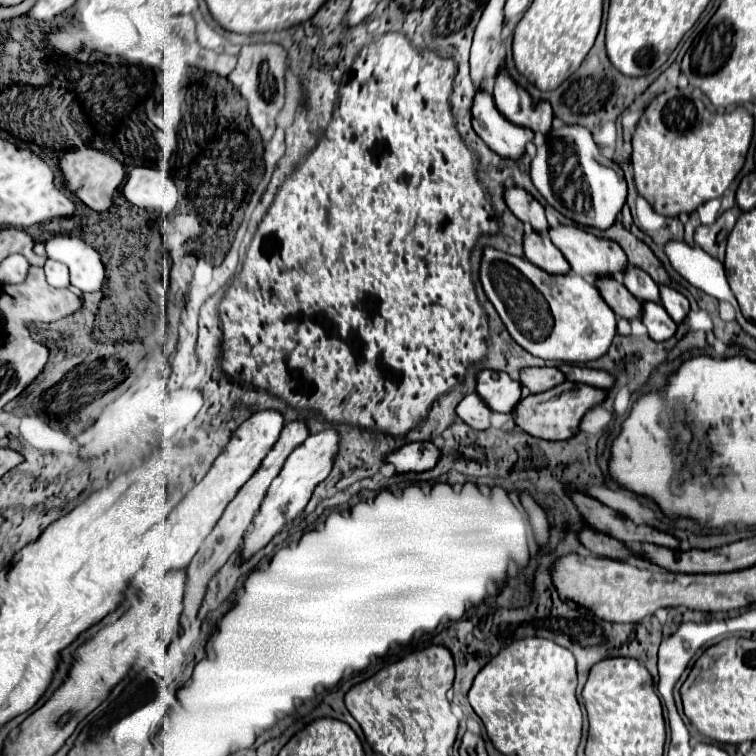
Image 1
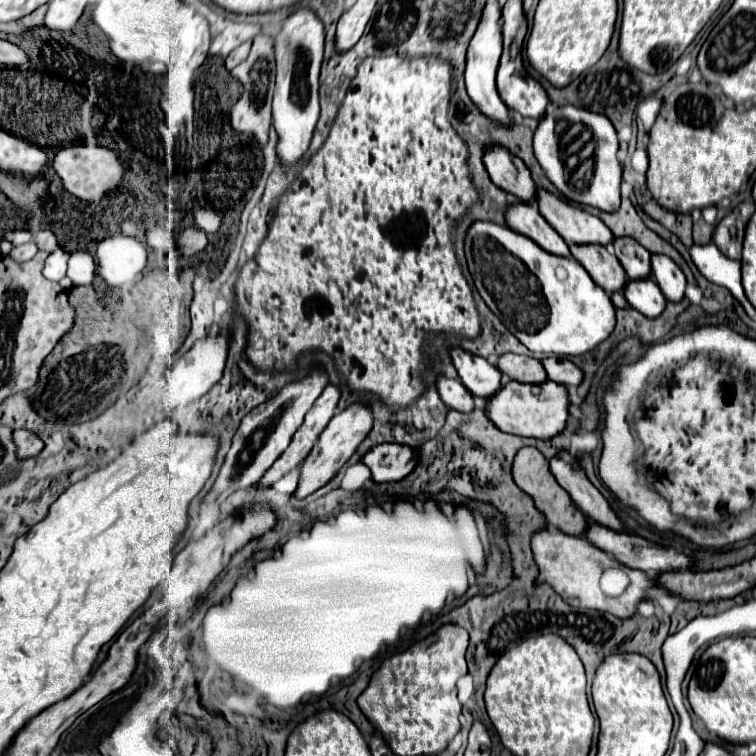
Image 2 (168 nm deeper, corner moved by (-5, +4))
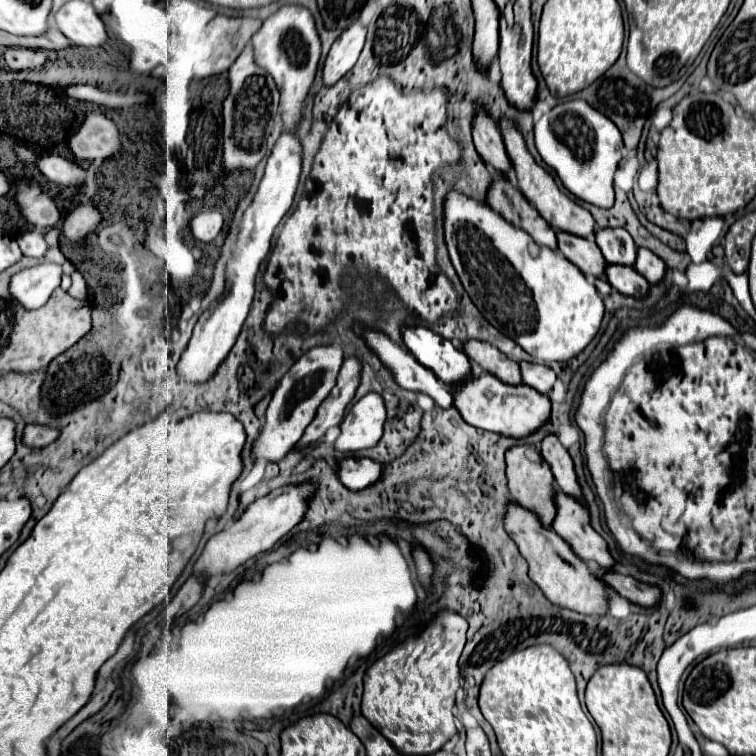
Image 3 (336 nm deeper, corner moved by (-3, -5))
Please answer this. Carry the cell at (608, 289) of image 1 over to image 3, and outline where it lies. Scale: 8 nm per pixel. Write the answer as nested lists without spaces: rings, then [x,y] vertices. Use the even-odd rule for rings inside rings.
[[[559,231],[557,233],[557,247],[587,277],[595,279],[605,271],[607,263],[605,263],[605,259],[603,259],[593,237],[583,239],[583,237],[577,237],[577,235],[569,235],[567,231]]]

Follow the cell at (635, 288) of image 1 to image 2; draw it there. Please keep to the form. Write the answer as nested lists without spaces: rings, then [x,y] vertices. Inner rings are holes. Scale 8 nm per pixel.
[[[615,238],[611,250],[619,258],[629,280],[645,280],[651,276],[651,254],[633,242],[633,238]]]

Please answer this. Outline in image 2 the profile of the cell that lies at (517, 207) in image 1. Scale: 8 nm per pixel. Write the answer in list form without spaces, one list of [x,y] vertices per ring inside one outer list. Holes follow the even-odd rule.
[[[489,150],[485,154],[485,168],[495,186],[515,196],[519,202],[531,202],[537,198],[537,184],[531,178],[527,166],[509,154],[509,150]]]

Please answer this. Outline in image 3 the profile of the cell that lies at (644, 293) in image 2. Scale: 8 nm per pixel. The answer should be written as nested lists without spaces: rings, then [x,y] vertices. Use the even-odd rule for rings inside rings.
[[[607,265],[605,275],[611,287],[625,295],[643,297],[649,289],[647,279],[643,279],[643,275],[639,275],[633,267],[627,267],[627,265]]]

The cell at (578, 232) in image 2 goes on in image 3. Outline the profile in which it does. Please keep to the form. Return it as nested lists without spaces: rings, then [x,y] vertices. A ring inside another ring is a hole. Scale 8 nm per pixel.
[[[501,117],[499,119],[499,129],[501,129],[503,141],[505,141],[505,149],[507,149],[509,161],[513,165],[513,169],[515,169],[515,175],[517,175],[517,187],[537,207],[537,211],[543,215],[543,219],[555,231],[567,231],[567,233],[573,233],[573,235],[579,235],[579,237],[593,235],[593,231],[595,231],[595,219],[591,217],[591,213],[585,207],[581,207],[577,201],[573,201],[567,193],[563,193],[559,189],[559,185],[555,183],[553,175],[531,157],[531,153],[529,153],[529,149],[525,145],[523,133],[519,131],[519,127],[515,127],[515,123],[511,119]]]

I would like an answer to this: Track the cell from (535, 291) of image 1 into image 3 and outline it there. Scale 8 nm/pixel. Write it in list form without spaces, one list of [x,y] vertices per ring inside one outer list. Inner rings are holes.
[[[449,191],[443,201],[443,229],[451,263],[481,315],[541,363],[569,361],[597,335],[603,301],[593,283],[569,259],[541,247],[487,203]]]

